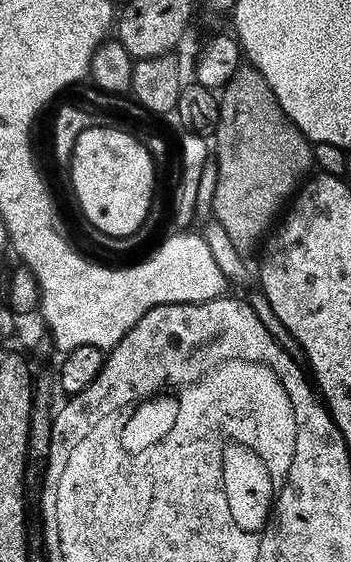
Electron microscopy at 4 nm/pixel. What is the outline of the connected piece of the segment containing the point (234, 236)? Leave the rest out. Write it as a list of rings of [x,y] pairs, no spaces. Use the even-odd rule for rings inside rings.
[[[252,64],[242,65],[241,69],[235,72],[235,76],[231,76],[229,83],[220,91],[219,101],[218,124],[215,133],[217,183],[211,203],[211,214],[219,224],[223,224],[228,239],[238,252],[249,256],[249,253],[256,248],[257,241],[259,241],[259,246],[262,239],[270,233],[279,211],[294,197],[295,191],[310,173],[308,170],[313,162],[314,147],[303,131],[285,115],[275,92],[271,92],[267,80]]]

